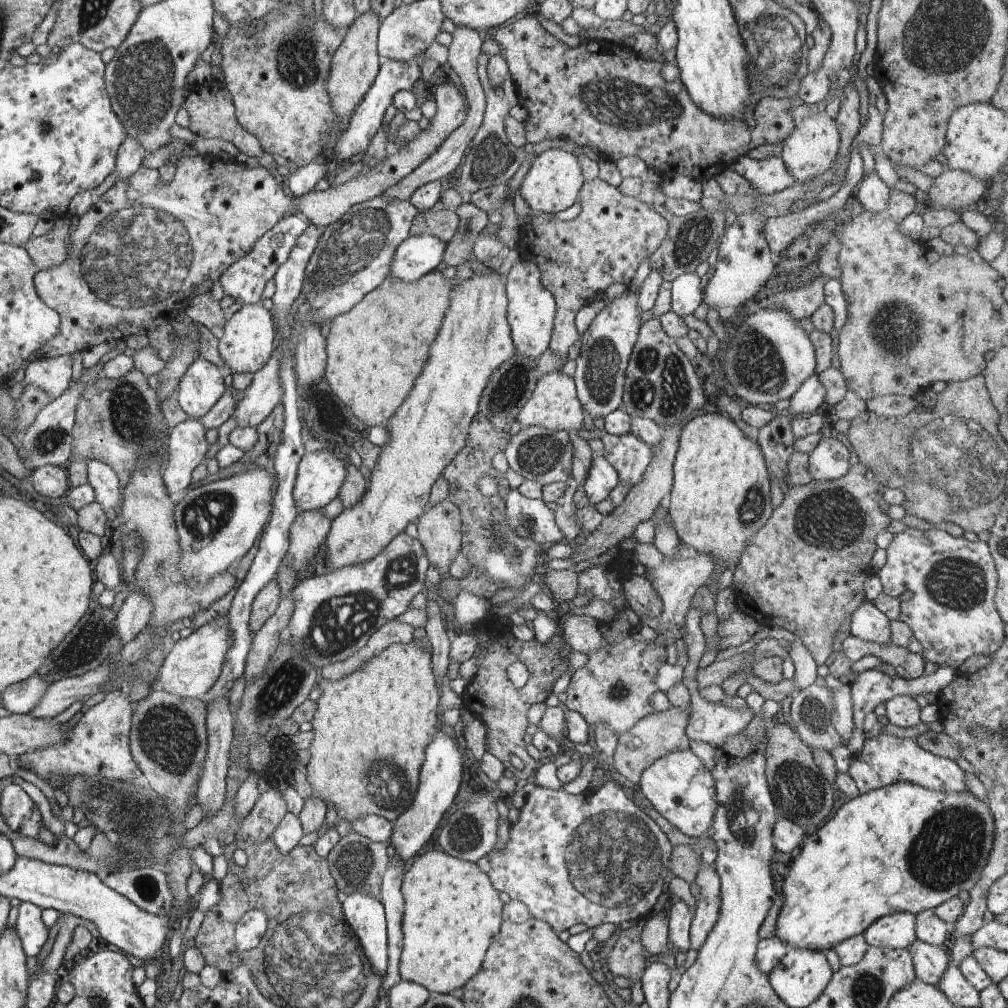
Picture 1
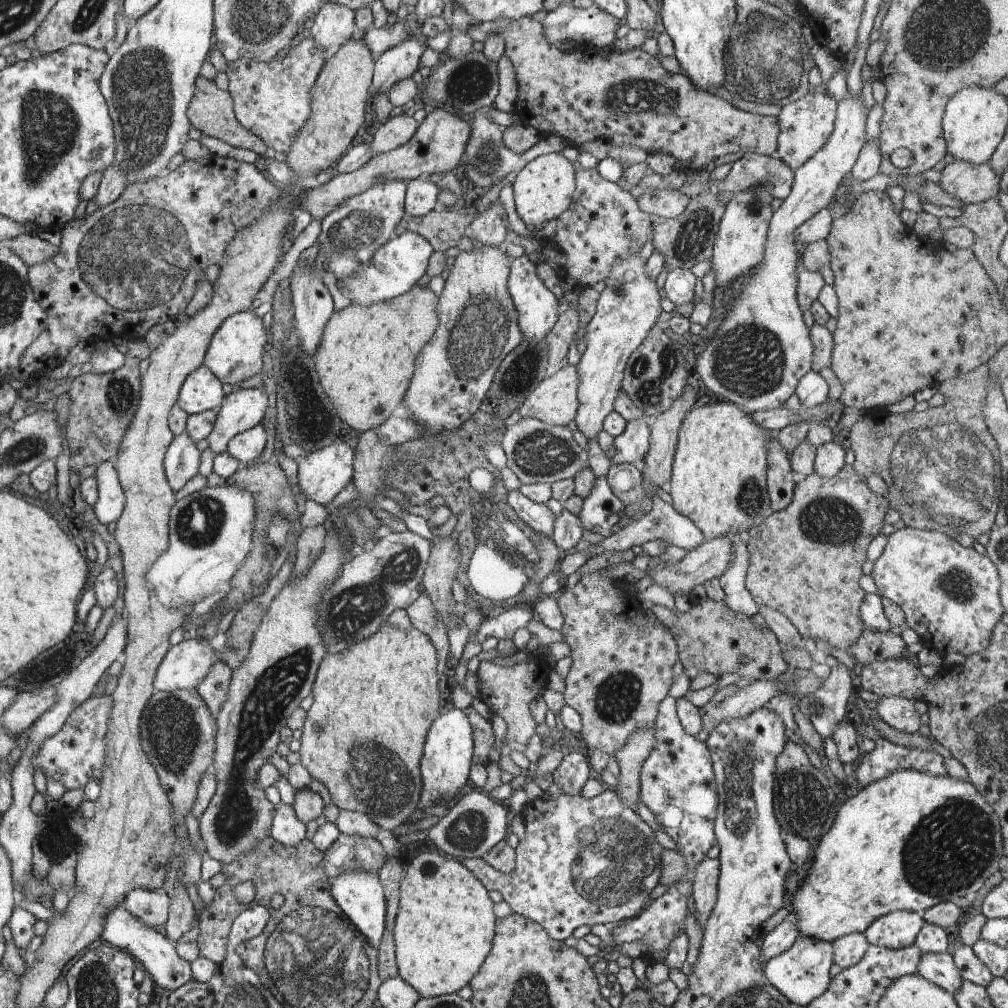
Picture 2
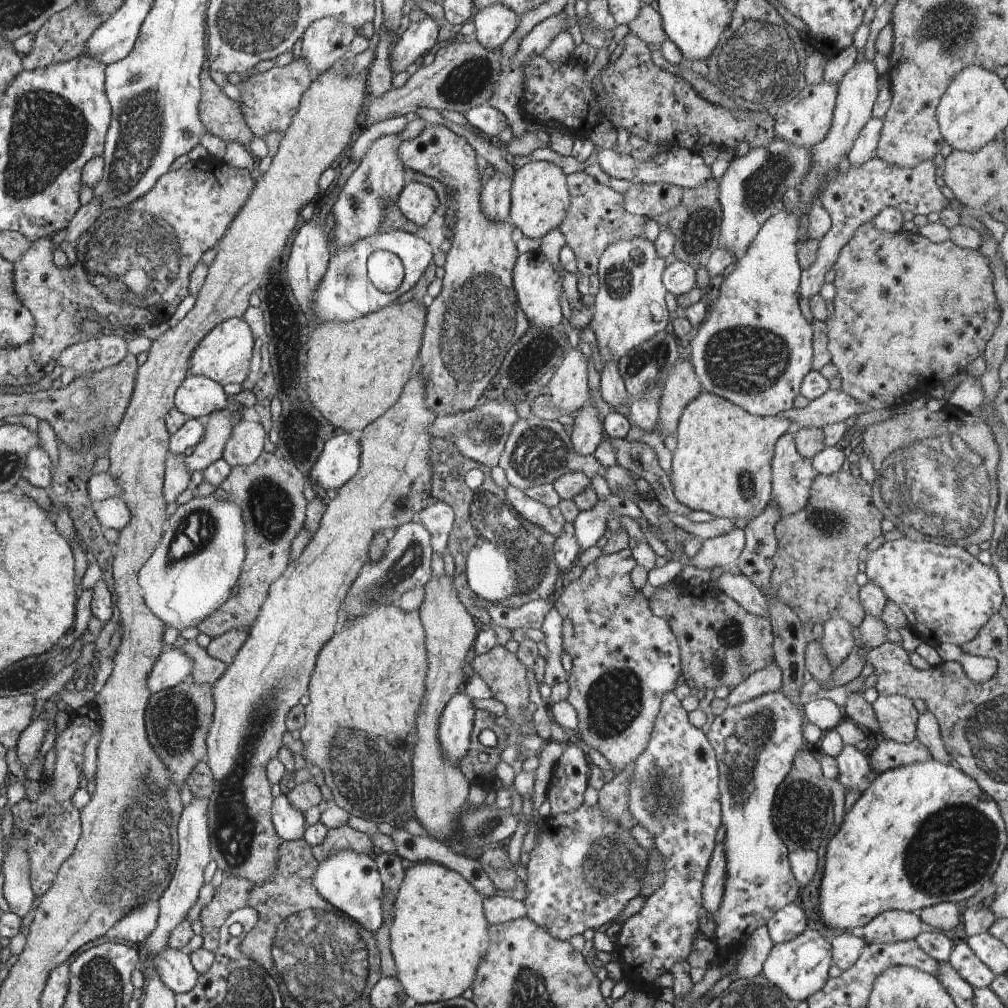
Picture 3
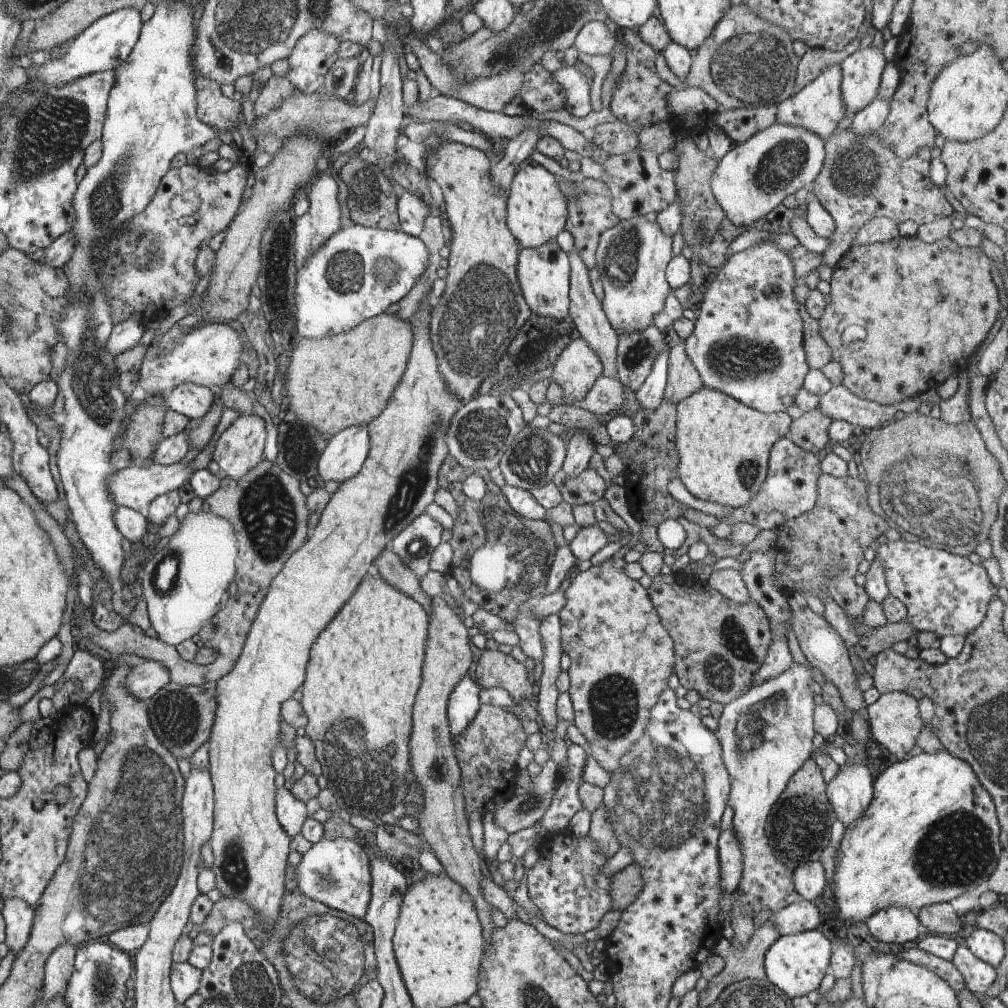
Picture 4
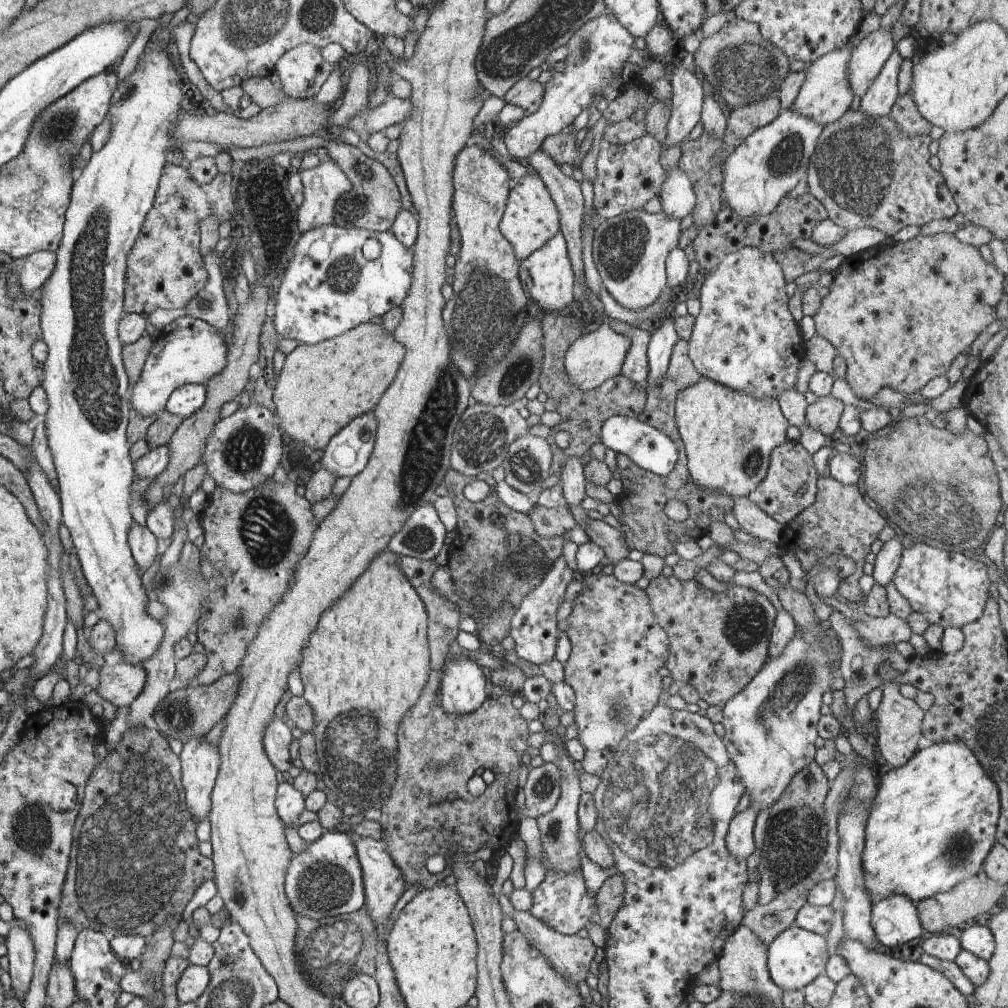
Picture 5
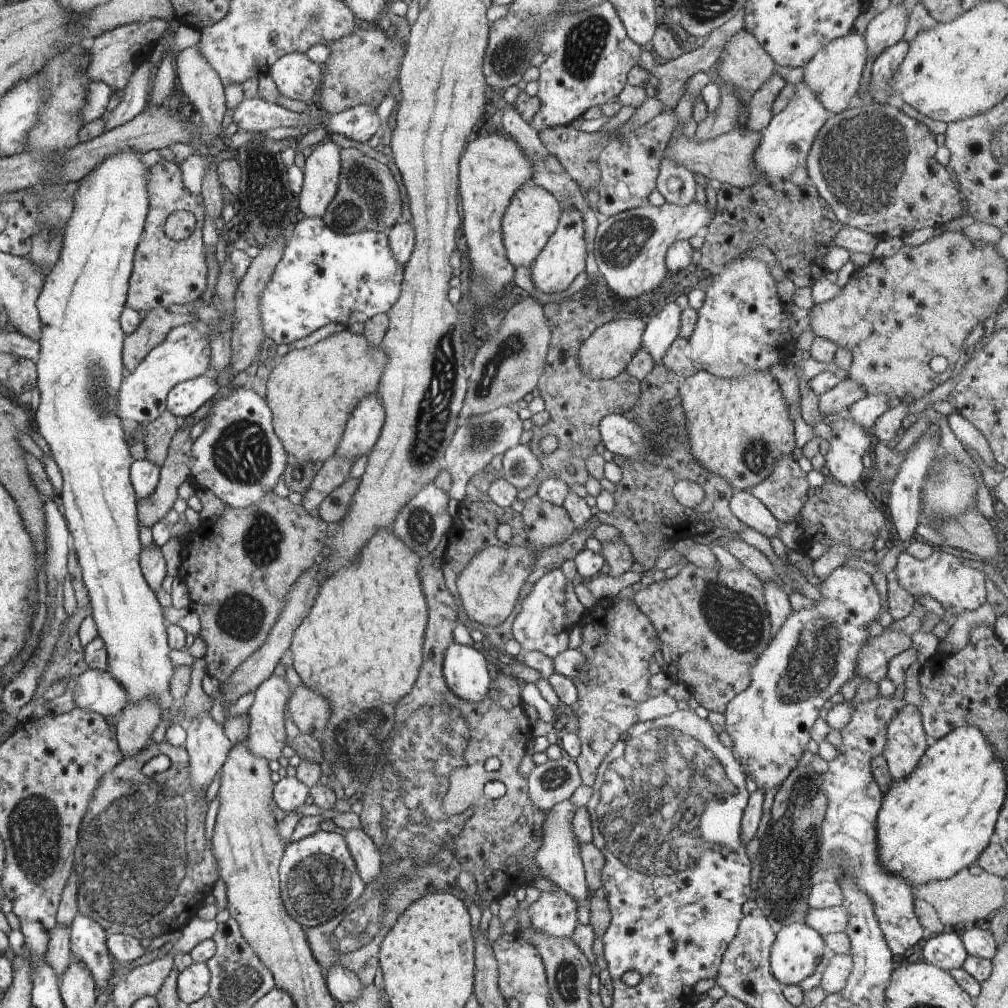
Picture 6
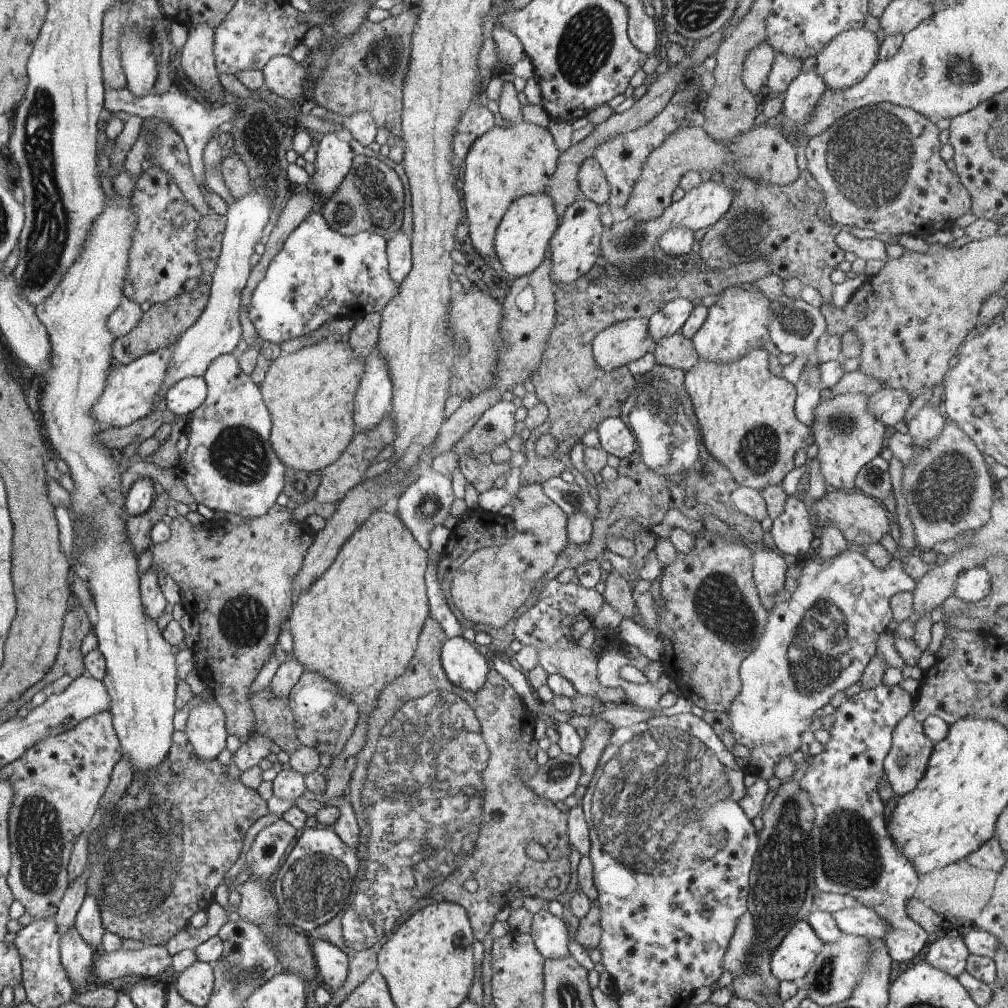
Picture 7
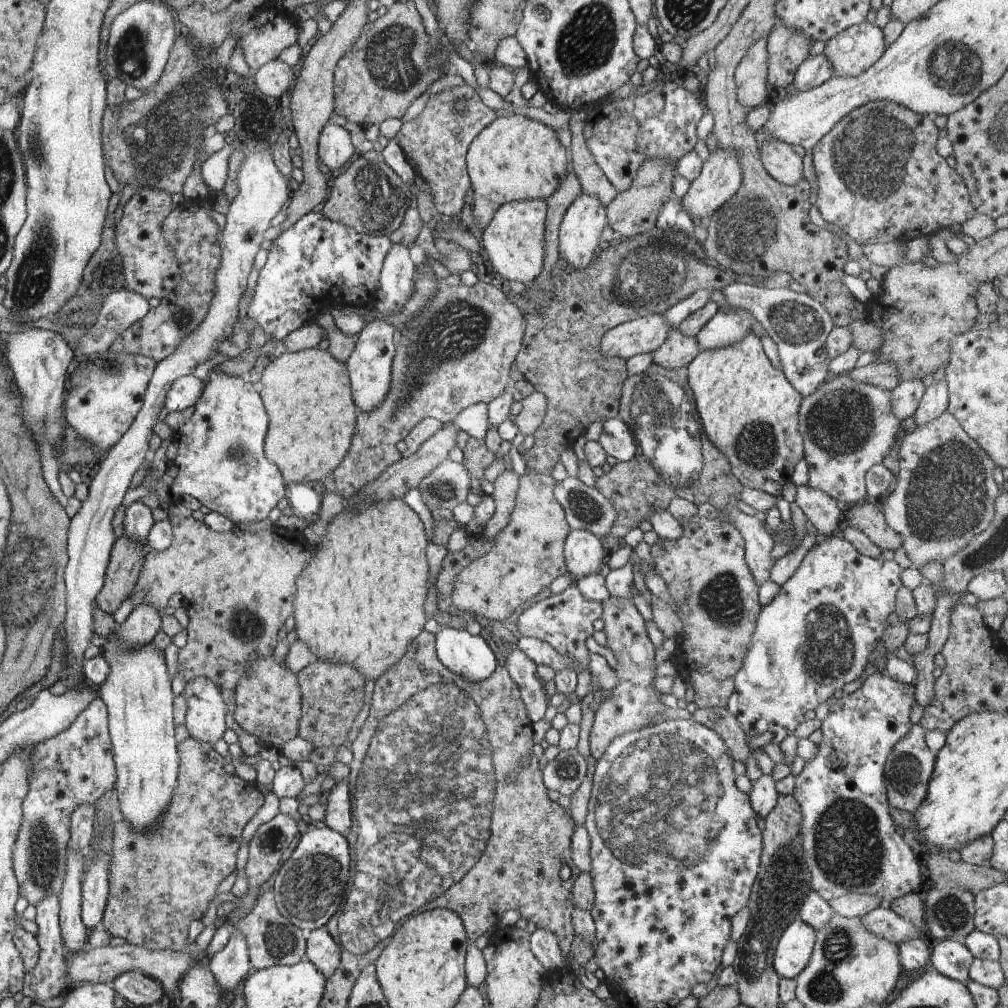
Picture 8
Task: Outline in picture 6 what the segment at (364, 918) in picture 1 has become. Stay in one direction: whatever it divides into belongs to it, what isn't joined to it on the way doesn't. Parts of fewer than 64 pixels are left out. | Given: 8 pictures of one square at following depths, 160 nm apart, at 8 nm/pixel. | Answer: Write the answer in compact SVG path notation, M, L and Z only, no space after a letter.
M322 829L289 844L279 864L279 876L282 878L283 903L304 928L316 928L336 916L349 915L370 885L363 879L352 851L347 847L346 837Z

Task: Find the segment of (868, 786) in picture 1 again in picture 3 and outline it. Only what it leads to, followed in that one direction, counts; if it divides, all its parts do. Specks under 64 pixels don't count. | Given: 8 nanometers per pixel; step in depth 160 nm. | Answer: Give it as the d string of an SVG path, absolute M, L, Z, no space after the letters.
M885 739L876 746L868 760L871 769L880 775L894 768L924 762L928 758L931 758L930 752L917 739L910 744L898 744L894 740Z

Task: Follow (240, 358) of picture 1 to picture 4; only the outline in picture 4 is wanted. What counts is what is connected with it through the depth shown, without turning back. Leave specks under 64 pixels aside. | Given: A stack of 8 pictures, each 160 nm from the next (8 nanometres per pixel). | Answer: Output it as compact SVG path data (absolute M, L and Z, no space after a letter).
M208 323L200 328L179 328L173 326L162 338L156 338L147 348L146 356L143 360L142 370L139 376L139 385L147 392L148 398L158 396L165 391L171 391L182 383L196 383L207 387L221 388L230 382L232 374L238 370L242 364L242 346L241 332L234 330L228 323Z

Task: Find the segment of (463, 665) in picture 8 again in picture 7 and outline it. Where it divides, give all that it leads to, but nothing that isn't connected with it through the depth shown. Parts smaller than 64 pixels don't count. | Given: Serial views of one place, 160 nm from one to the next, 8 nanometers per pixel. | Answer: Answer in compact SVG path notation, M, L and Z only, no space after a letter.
M462 636L446 640L441 648L441 660L449 681L470 692L484 686L492 668L491 661L480 653L478 646Z

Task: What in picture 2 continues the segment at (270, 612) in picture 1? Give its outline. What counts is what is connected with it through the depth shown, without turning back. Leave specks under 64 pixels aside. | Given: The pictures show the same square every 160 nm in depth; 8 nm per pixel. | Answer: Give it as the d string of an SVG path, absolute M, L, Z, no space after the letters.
M286 560L282 565L263 594L253 596L243 604L226 632L225 647L220 652L216 652L216 657L217 660L226 663L232 672L238 670L242 661L248 656L253 636L269 611L271 602L281 593L283 586L290 582L293 564L288 562Z

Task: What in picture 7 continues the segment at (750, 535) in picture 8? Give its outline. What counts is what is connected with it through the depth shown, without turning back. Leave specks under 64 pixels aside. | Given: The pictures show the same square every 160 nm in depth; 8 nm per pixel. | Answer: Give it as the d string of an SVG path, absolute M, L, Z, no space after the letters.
M761 543L753 552L753 579L762 606L770 612L776 606L774 596L785 588L785 572L790 560L780 552L763 547Z

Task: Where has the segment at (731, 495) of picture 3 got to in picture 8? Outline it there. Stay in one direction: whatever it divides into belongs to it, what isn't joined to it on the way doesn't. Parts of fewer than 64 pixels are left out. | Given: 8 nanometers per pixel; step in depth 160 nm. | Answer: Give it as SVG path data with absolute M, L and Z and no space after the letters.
M750 332L736 344L721 349L701 350L687 366L687 377L703 426L702 432L728 459L733 476L743 488L760 489L781 498L784 484L791 480L796 464L804 457L804 439L799 429L799 408L803 397L786 375L772 366L762 349L760 338Z

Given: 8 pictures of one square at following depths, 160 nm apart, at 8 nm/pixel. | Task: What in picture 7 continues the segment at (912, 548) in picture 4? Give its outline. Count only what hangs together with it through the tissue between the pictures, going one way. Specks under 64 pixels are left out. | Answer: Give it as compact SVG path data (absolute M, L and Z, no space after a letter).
M984 566L974 567L956 577L953 595L964 602L978 602L990 592L994 582Z

